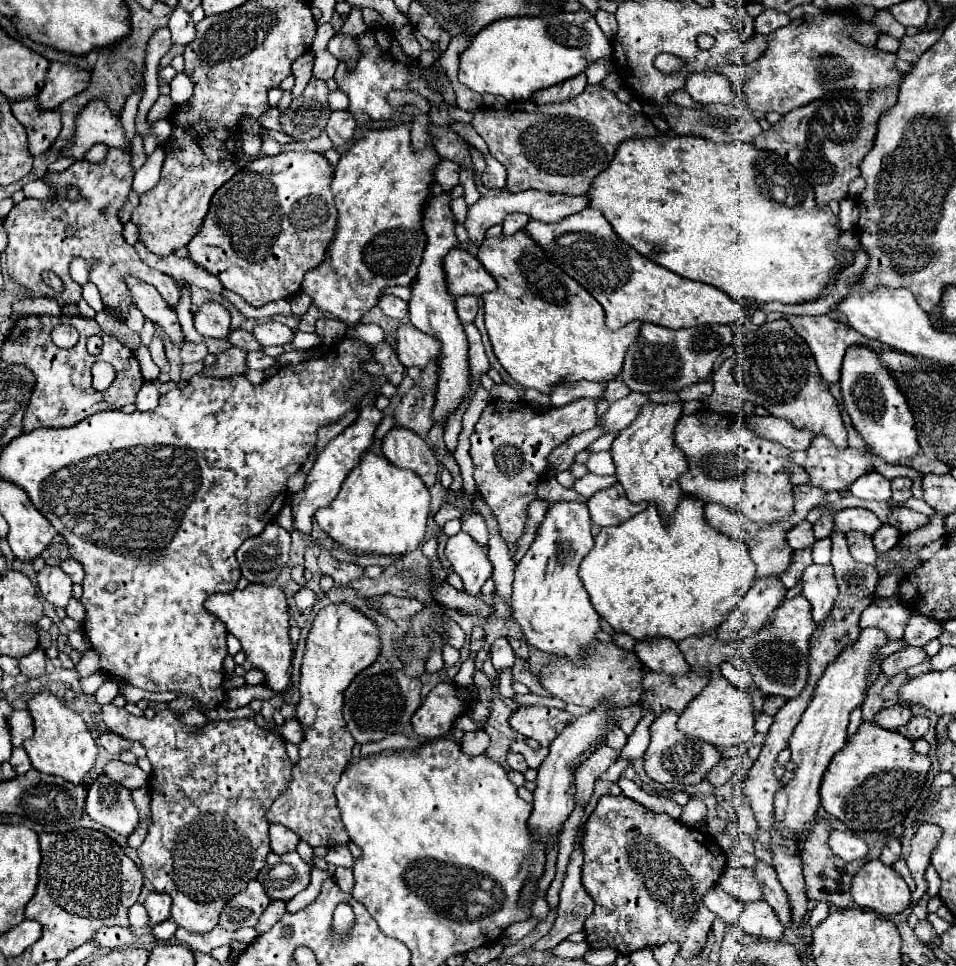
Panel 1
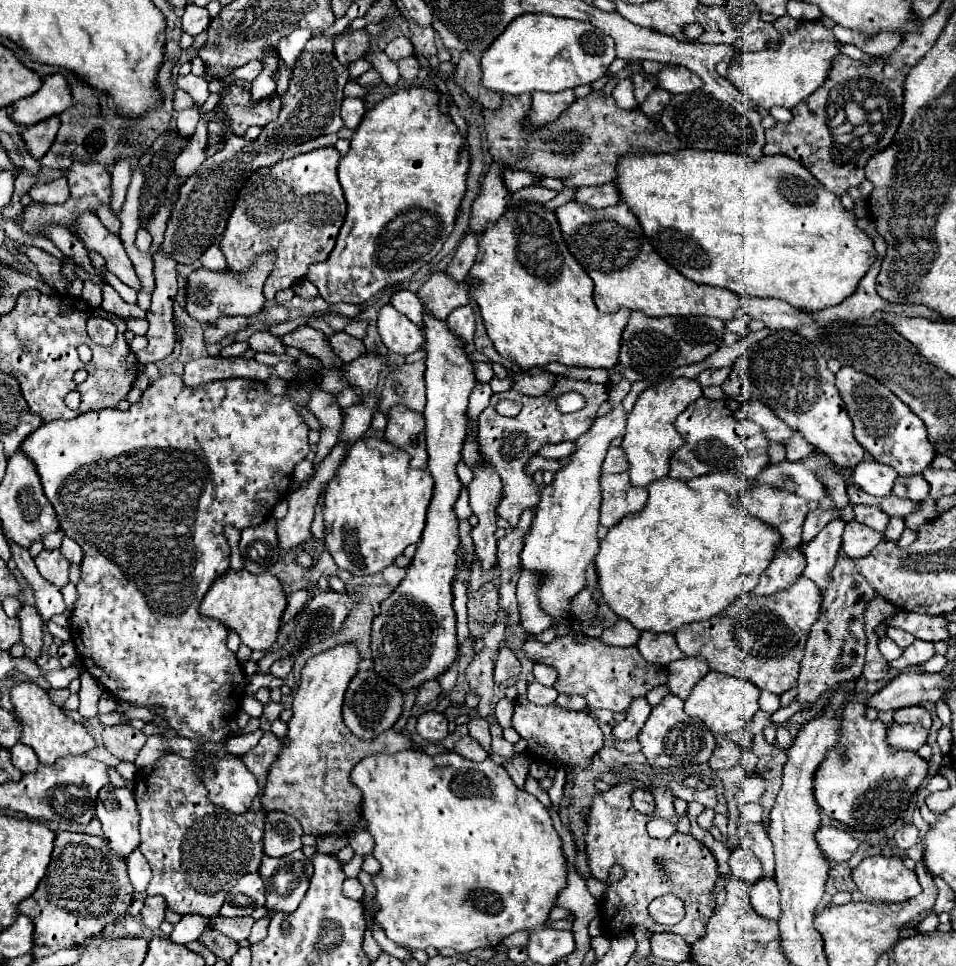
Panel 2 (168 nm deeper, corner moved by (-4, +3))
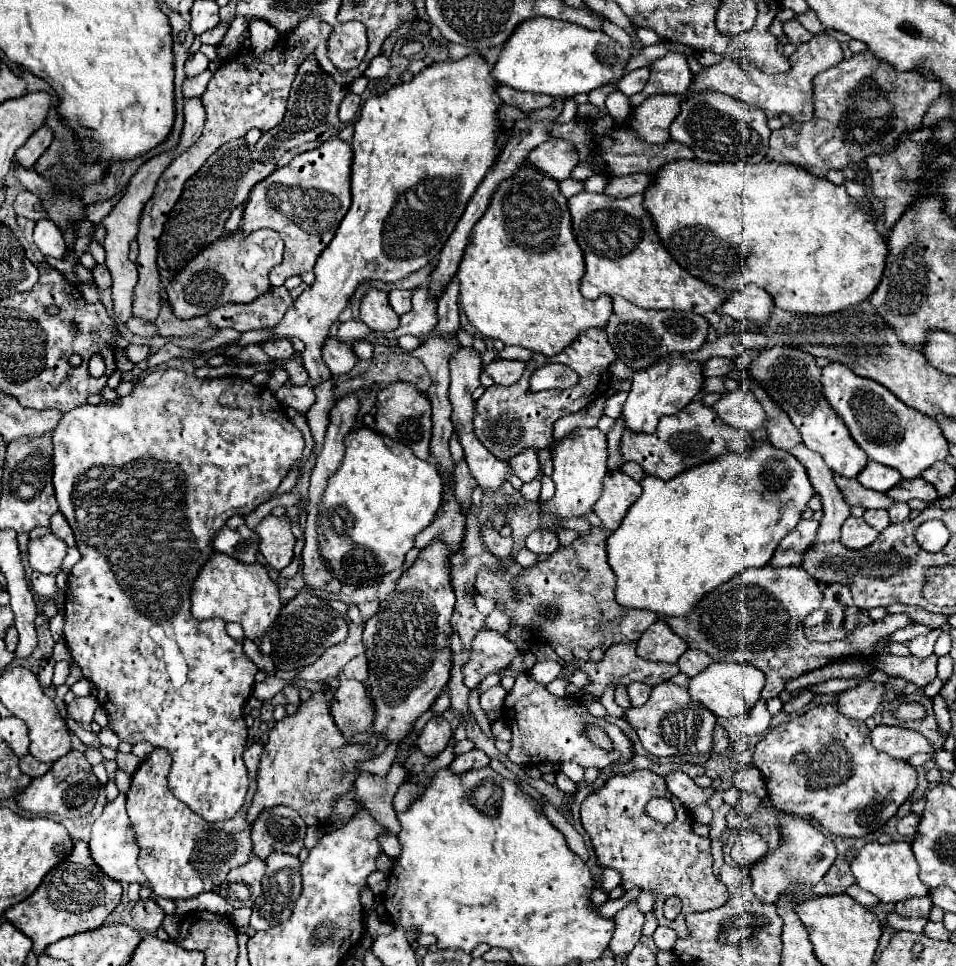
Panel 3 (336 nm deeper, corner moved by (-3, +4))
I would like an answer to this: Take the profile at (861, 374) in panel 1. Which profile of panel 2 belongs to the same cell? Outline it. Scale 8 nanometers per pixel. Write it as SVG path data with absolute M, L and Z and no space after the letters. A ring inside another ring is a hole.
M840 368L836 372L836 388L854 422L854 438L876 462L892 466L900 476L922 474L924 468L932 464L936 448L928 442L924 422L920 422L920 418L916 418L916 414L912 414L912 410L908 410L908 406L904 406L888 388L852 368Z

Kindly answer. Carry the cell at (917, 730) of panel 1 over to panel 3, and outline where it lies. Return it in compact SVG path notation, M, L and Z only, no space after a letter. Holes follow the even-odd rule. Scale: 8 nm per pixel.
M877 725L871 731L871 741L877 751L903 761L907 761L915 753L935 753L931 743L921 733L907 727Z

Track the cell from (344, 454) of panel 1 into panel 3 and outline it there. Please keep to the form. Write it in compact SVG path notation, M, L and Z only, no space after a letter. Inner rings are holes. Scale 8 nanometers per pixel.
M269 515L257 525L255 531L261 537L261 553L265 555L267 563L277 571L287 567L293 559L293 547L295 547L291 521L287 519L287 515L281 517Z

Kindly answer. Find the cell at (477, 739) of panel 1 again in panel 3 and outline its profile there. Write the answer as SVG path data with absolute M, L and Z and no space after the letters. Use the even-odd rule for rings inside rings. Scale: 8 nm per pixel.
M471 749L471 751L455 757L455 761L451 763L451 771L461 775L469 769L479 769L479 767L485 767L485 765L489 765L489 757L479 749Z

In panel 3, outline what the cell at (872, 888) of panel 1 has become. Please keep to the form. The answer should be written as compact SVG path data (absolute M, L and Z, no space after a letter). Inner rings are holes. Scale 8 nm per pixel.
M905 841L881 845L881 843L867 843L851 863L851 871L857 879L857 885L869 893L873 893L883 903L899 903L903 899L915 895L929 895L929 889L919 881L917 861L913 857L911 845Z

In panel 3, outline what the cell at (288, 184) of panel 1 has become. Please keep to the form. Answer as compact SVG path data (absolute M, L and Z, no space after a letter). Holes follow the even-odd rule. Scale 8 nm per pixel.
M329 139L313 151L293 157L289 165L273 171L251 189L239 231L251 235L257 229L269 227L285 241L283 261L269 273L271 287L283 285L291 275L311 271L321 251L331 243L351 203L349 173L351 145L341 139Z

